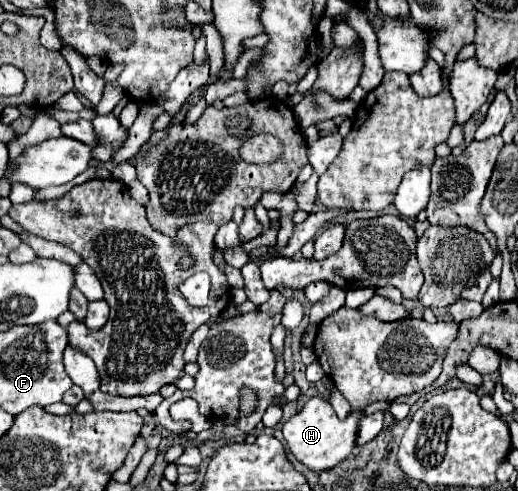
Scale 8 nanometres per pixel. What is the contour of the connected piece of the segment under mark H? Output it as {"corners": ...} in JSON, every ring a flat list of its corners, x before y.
{"corners":[[311,397,301,407,301,411,297,411,291,419,283,423,283,437,287,441,289,451,297,457,297,461,305,463,313,471,323,471,323,469,335,467,353,451,357,443,357,433,359,433,359,421,363,417,365,417,365,411,353,409,349,417,341,421,327,399]]}

